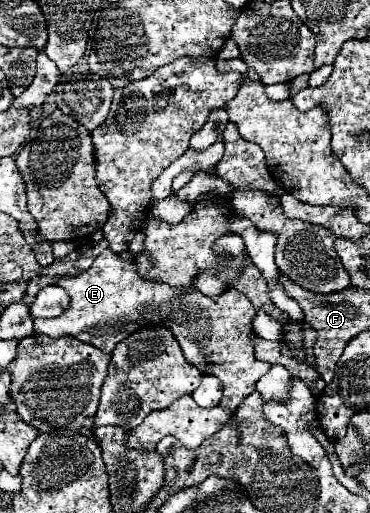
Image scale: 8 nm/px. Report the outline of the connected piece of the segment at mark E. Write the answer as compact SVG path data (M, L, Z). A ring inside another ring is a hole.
M110 248L94 260L90 270L58 278L56 284L70 294L70 306L58 318L34 320L34 332L38 334L46 334L50 338L74 336L110 354L130 332L142 328L144 324L164 322L180 342L186 360L192 362L202 374L214 374L220 378L223 386L220 406L230 410L236 410L238 404L254 392L254 384L270 370L268 362L256 360L254 346L248 340L254 306L234 288L214 300L208 300L200 308L200 290L178 290L162 282L148 282L136 274L134 260L122 260ZM200 354L208 360L200 360Z

